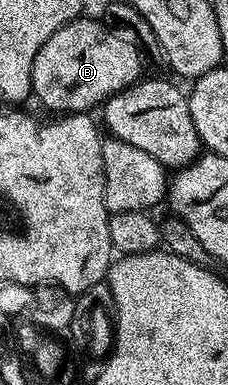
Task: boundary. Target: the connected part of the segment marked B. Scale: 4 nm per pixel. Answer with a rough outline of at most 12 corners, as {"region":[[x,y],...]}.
{"region":[[105,22],[56,29],[32,61],[50,113],[86,113],[144,71]]}

